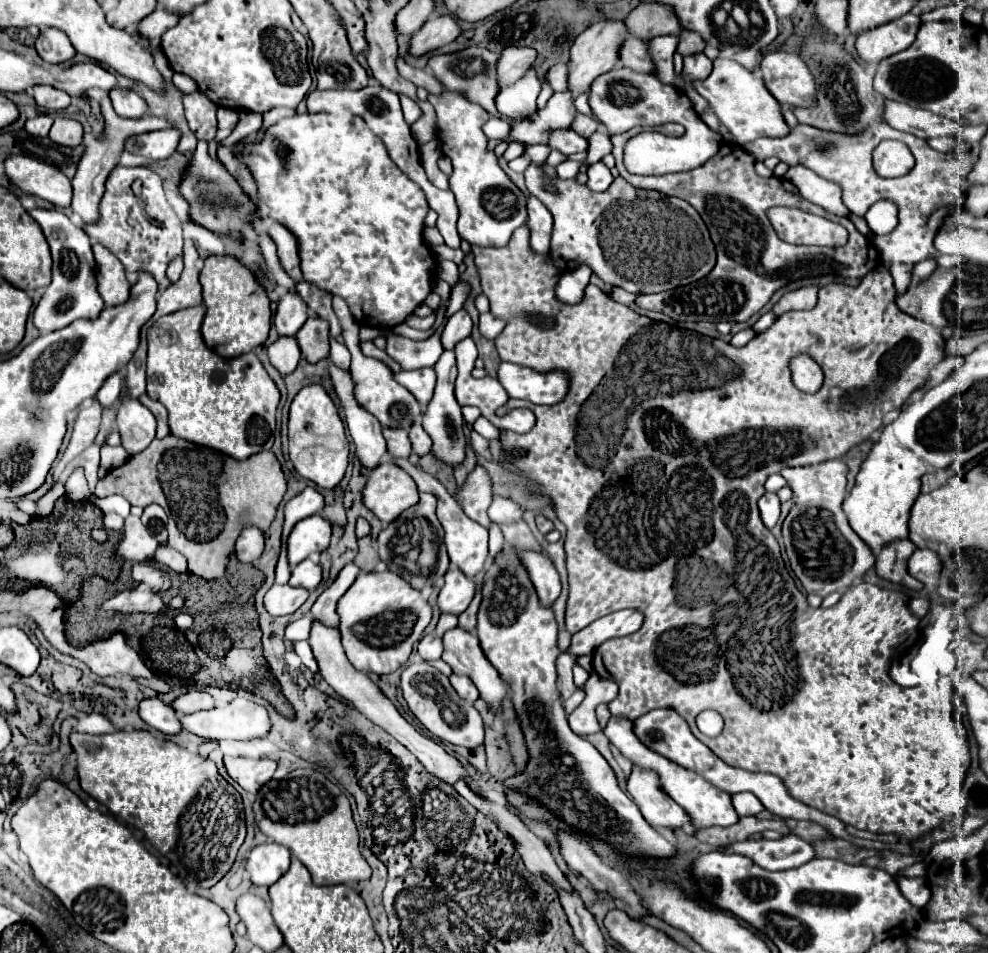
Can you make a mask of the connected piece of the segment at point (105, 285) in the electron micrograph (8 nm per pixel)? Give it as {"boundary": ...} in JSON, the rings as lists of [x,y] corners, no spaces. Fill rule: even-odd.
{"boundary":[[[92,245],[94,259],[96,259],[96,279],[98,279],[98,293],[106,307],[120,305],[130,295],[130,283],[124,275],[122,263],[102,245]]]}

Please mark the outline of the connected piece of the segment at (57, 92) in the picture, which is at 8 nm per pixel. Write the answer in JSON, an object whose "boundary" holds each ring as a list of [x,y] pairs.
{"boundary":[[[34,85],[32,87],[32,95],[36,99],[36,103],[44,109],[50,109],[50,111],[62,111],[70,105],[70,95],[62,89],[54,89],[50,85]]]}

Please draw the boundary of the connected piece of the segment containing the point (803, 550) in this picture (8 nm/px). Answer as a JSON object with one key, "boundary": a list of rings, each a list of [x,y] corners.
{"boundary":[[[842,459],[822,461],[806,467],[786,467],[782,477],[794,491],[794,507],[782,523],[782,535],[790,567],[804,585],[806,593],[826,597],[834,591],[844,593],[856,577],[862,577],[874,565],[874,553],[848,525],[842,511],[848,467]]]}

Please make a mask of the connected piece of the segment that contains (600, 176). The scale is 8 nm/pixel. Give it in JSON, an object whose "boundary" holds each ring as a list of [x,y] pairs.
{"boundary":[[[600,161],[588,167],[588,187],[594,191],[606,191],[614,181],[610,169]]]}

